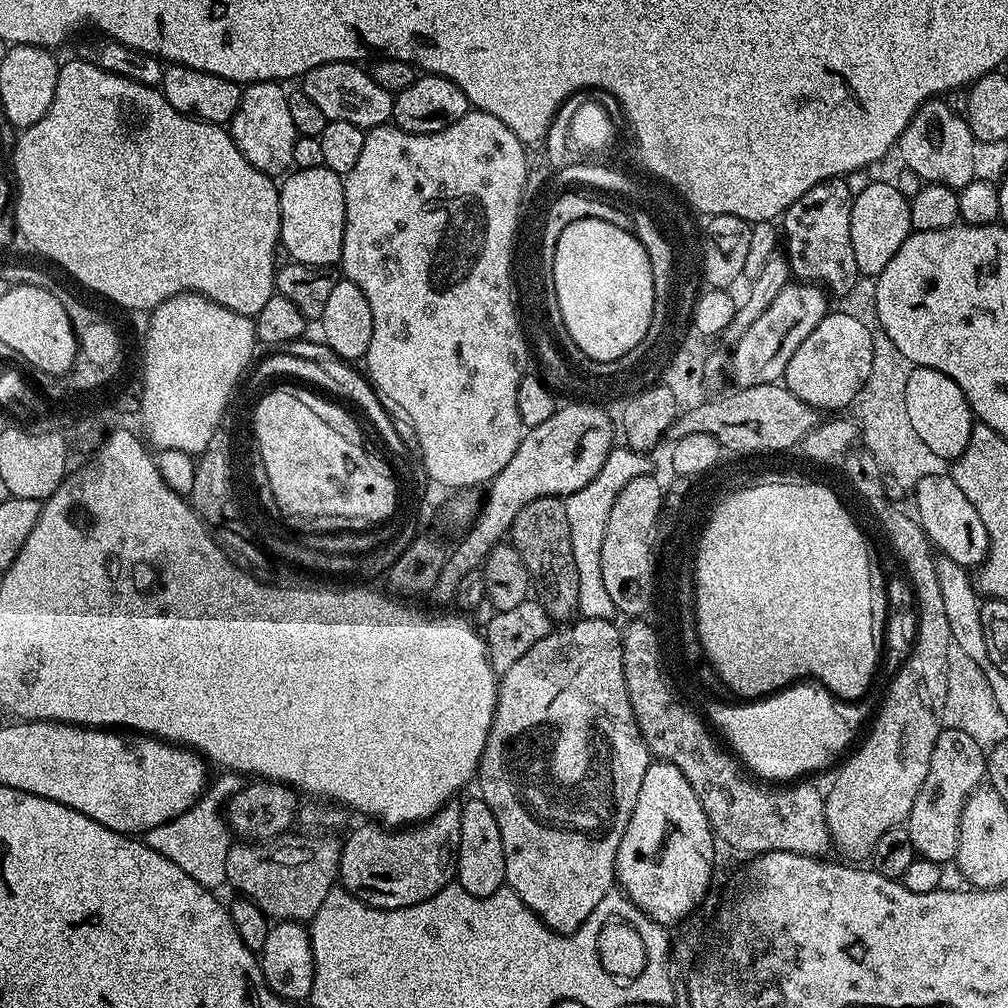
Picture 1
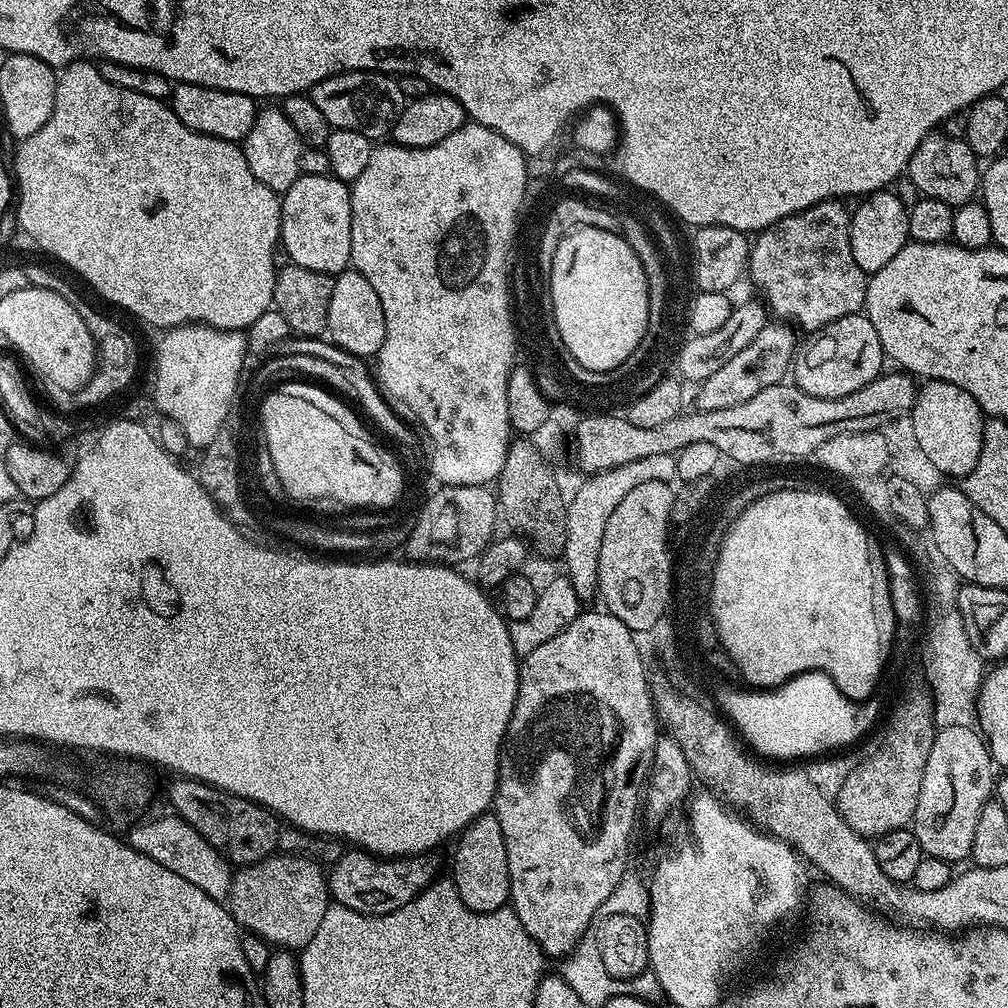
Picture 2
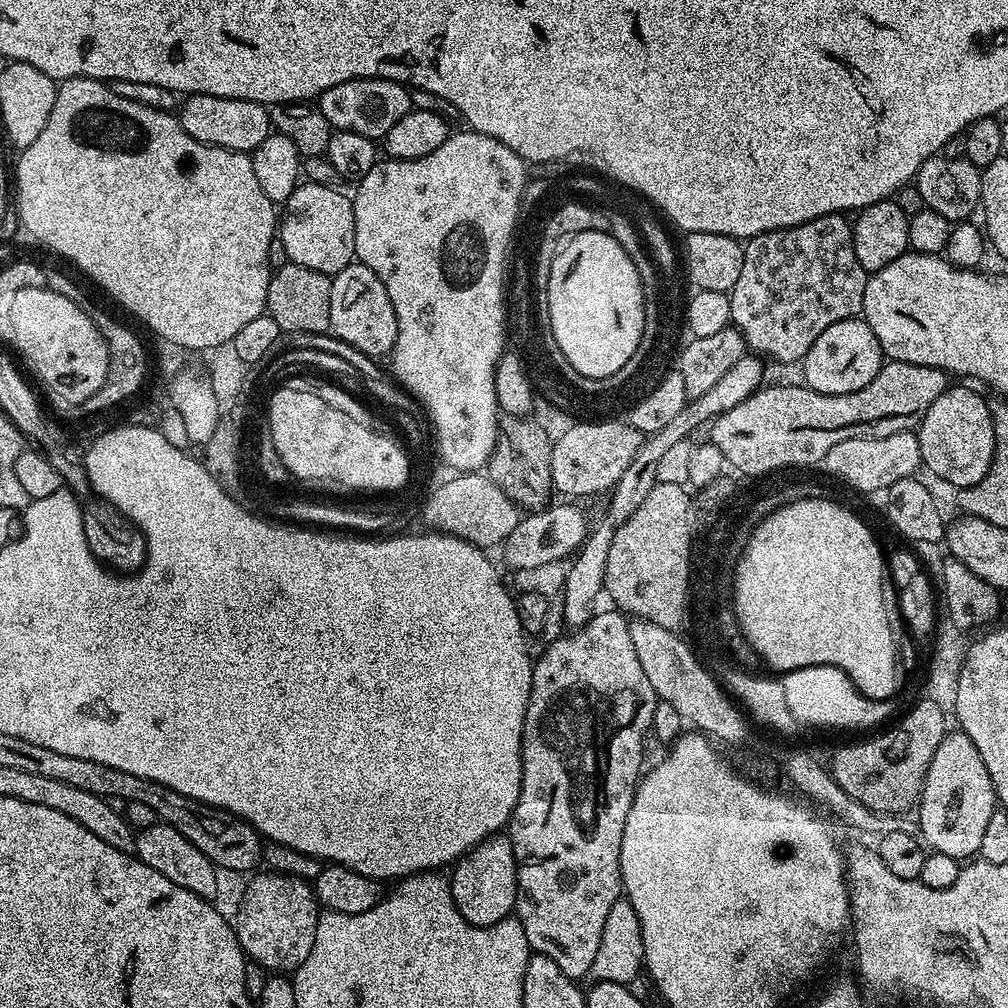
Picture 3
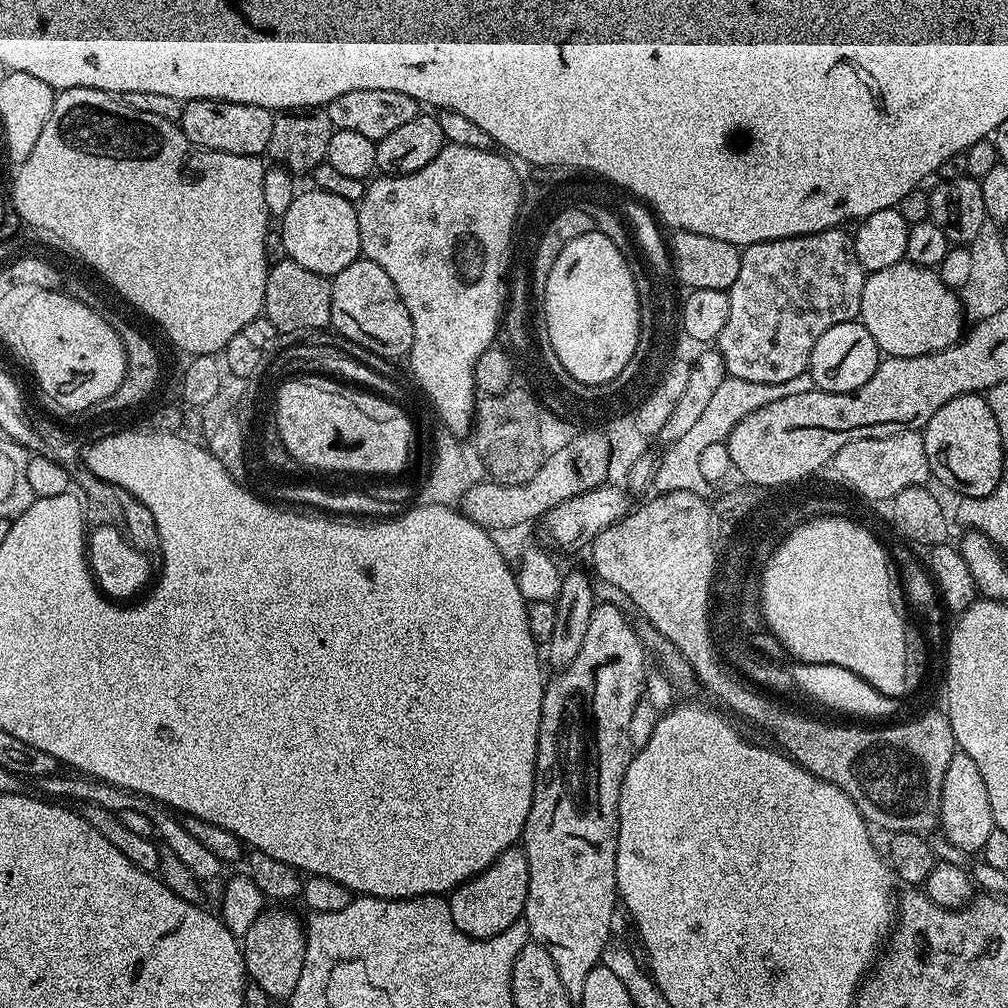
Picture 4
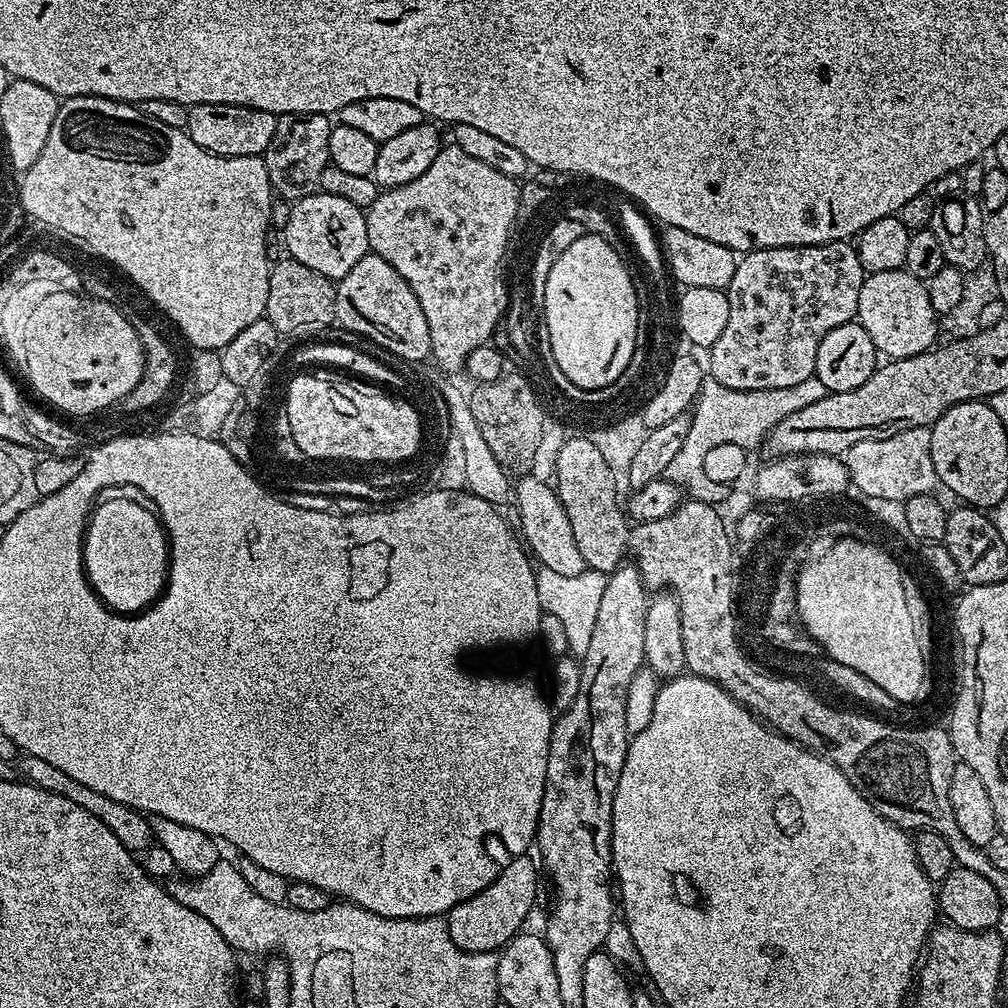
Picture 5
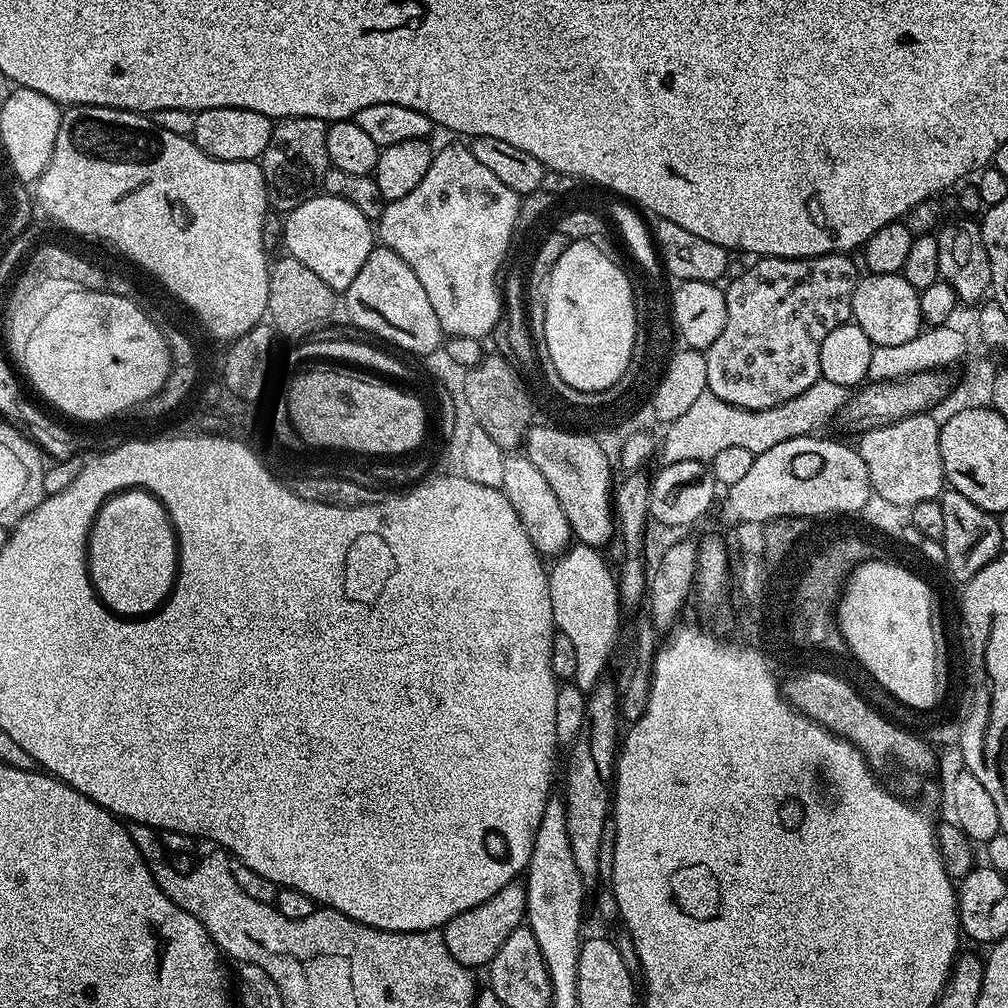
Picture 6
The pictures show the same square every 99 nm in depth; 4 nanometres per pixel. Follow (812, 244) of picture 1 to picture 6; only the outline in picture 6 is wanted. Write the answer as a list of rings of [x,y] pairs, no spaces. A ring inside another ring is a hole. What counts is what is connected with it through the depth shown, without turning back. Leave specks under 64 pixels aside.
[[[831,252],[825,256],[807,256],[806,258],[762,256],[753,259],[751,261],[753,264],[741,276],[734,277],[735,275],[733,275],[724,288],[726,326],[722,326],[722,334],[718,334],[718,338],[714,338],[714,342],[706,349],[706,382],[708,383],[708,391],[715,394],[718,398],[722,398],[722,402],[730,402],[739,408],[766,410],[770,406],[778,406],[782,402],[790,402],[790,398],[802,394],[802,390],[810,390],[810,386],[814,386],[814,382],[821,379],[820,355],[822,354],[822,342],[826,338],[826,334],[830,334],[830,330],[834,330],[838,326],[847,324],[852,320],[852,299],[854,298],[854,290],[858,279],[858,271],[856,272],[856,264],[851,260],[852,258],[851,255],[842,252]]]

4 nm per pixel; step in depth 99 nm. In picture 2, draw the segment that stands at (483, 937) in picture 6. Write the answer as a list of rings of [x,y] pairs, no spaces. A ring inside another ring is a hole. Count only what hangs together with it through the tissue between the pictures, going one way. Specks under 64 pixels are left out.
[[[495,814],[474,818],[474,822],[464,827],[455,844],[450,879],[465,906],[475,912],[493,912],[505,907],[512,895],[510,866],[506,858],[506,842],[502,838],[502,826]]]

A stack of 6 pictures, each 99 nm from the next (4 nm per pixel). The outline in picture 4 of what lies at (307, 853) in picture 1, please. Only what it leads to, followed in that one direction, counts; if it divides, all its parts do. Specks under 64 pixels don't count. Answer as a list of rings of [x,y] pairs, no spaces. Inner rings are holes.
[[[272,906],[269,912],[261,911],[257,915],[254,923],[245,930],[242,937],[242,951],[244,953],[244,971],[247,979],[253,984],[262,986],[262,990],[266,990],[269,1001],[276,1002],[276,1000],[284,1000],[284,1002],[291,1001],[294,994],[294,986],[298,986],[298,978],[302,974],[302,962],[304,961],[304,954],[306,944],[304,937],[306,935],[305,925],[300,924],[300,920],[292,912],[287,912],[287,907]]]

